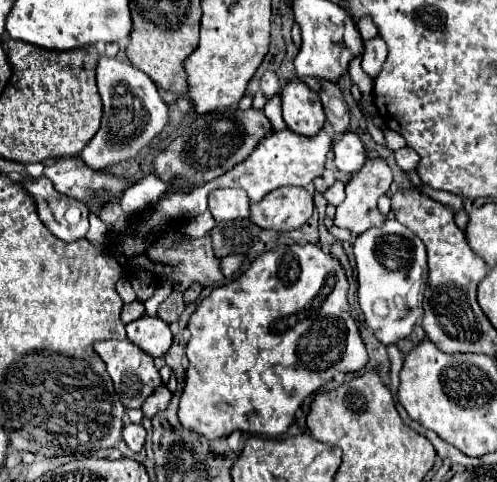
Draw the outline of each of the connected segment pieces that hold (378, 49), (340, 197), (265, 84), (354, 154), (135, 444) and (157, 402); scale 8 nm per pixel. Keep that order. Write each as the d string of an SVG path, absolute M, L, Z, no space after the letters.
M381 36L365 42L365 54L363 54L361 66L371 78L375 78L381 72L381 66L385 62L385 58L387 58L387 46L385 46Z
M335 182L335 184L325 192L325 198L327 198L329 204L339 206L339 204L345 200L345 184L343 184L343 182Z
M267 72L267 74L261 78L261 92L265 94L267 100L271 100L271 98L279 92L279 80L277 80L277 74Z
M345 132L333 144L333 152L335 152L335 166L343 172L349 172L349 174L355 174L367 158L363 142L355 132Z
M125 422L121 438L125 440L125 444L127 444L127 448L131 452L139 452L143 448L143 444L145 444L145 428L143 428L143 424Z
M167 386L155 388L155 392L153 392L153 394L143 402L143 406L141 406L143 416L145 416L145 418L153 418L155 414L163 412L163 410L167 408L169 400L171 400L171 392L167 390Z

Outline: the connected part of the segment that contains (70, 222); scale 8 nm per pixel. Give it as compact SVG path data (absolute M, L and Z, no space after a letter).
M25 180L25 190L33 196L43 224L63 242L85 238L89 230L89 210L83 202L55 192L51 180Z

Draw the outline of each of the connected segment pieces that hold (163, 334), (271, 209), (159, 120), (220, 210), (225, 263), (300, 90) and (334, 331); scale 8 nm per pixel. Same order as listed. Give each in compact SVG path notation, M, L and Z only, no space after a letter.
M141 316L127 324L127 338L153 358L165 356L173 342L167 322L157 316Z
M277 188L261 202L251 204L251 222L265 230L295 230L313 214L313 196L305 188Z
M107 56L99 58L97 88L103 100L101 128L79 156L91 168L107 168L123 160L135 158L141 150L149 148L153 138L157 138L157 134L167 126L169 108L161 100L157 86L147 74L137 70L129 62L121 62L117 58L107 58Z
M221 188L209 194L209 212L215 222L249 218L249 196L239 188Z
M231 254L231 256L221 258L221 270L223 270L225 278L231 278L231 276L233 276L233 272L237 272L237 270L239 270L239 266L243 264L243 260L245 260L245 258L247 258L245 254Z
M291 78L281 88L279 96L287 128L303 136L315 136L315 132L323 128L325 112L321 106L321 98L317 92L309 90L307 84L301 82L301 78Z
M293 244L293 246L281 246L277 250L269 250L265 254L261 254L257 260L253 260L253 264L247 268L247 272L243 272L235 282L217 286L211 290L211 294L207 298L201 300L201 304L197 306L197 310L191 314L189 318L189 344L187 344L187 358L189 358L189 368L187 368L187 378L185 378L185 386L183 386L183 394L179 400L179 422L183 428L193 430L201 436L205 436L207 440L217 440L217 438L227 438L231 432L241 430L241 432L251 432L251 434L265 434L265 436L281 436L287 432L287 428L293 422L293 416L297 412L297 408L301 406L301 402L317 392L329 376L333 376L335 372L359 372L361 368L365 368L367 364L367 350L365 344L359 336L357 324L351 318L349 312L349 302L347 302L347 288L349 282L345 278L345 270L339 264L339 260L335 260L333 256L325 254L319 244Z

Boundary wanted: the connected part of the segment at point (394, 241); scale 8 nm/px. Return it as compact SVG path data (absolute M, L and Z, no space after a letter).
M389 218L381 228L371 228L357 236L355 246L357 262L357 300L365 314L365 324L373 330L375 338L391 346L407 338L415 324L423 318L423 292L427 288L427 250L417 234L401 222Z

